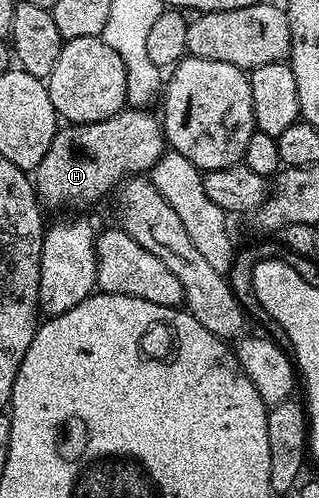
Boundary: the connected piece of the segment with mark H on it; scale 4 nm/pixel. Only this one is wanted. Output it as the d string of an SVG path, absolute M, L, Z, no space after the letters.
M126 106L119 114L103 122L58 127L55 138L51 138L51 147L47 149L47 154L43 154L43 162L39 162L35 169L37 199L46 209L81 208L91 200L99 199L109 187L112 189L122 181L126 174L148 173L166 150L167 141L162 121L158 117L156 120L149 110L141 106Z

